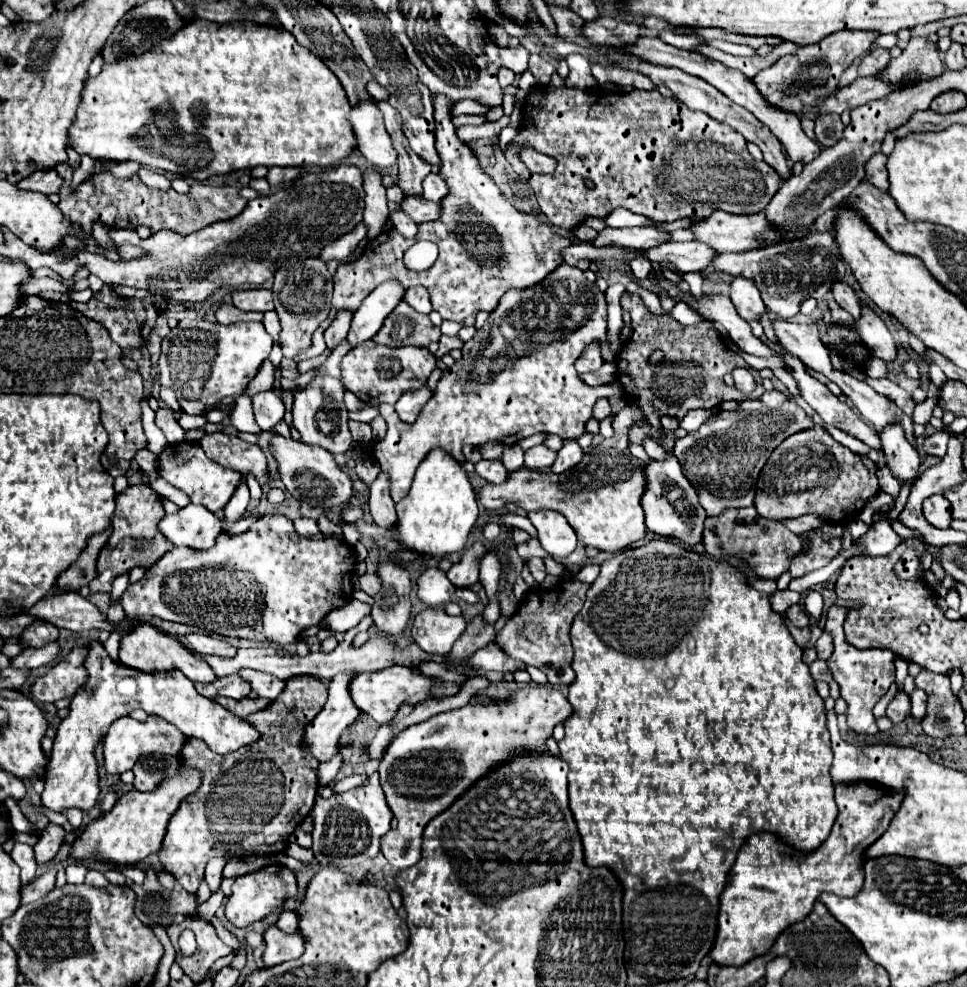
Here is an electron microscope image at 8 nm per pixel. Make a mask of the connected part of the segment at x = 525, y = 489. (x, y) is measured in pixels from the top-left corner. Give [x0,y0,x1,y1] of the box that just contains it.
[478,403,646,553]

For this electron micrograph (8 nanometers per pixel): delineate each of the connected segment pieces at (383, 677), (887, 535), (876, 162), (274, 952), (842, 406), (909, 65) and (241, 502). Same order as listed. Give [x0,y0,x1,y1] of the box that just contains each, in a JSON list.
[[350,665,460,725],[858,521,904,557],[866,153,888,191],[262,925,304,967],[780,353,880,449],[878,37,944,85],[224,479,250,523]]

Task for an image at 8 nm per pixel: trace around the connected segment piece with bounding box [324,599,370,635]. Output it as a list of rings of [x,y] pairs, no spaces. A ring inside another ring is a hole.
[[[352,599],[346,607],[332,611],[326,619],[324,619],[324,629],[328,629],[334,635],[342,635],[348,629],[356,627],[360,623],[360,619],[364,615],[370,613],[370,607],[366,603],[360,603],[356,599]]]

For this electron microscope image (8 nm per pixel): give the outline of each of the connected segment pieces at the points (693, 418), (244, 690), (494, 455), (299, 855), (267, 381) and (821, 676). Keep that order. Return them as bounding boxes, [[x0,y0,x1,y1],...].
[[679,405,720,432],[200,675,252,699],[480,443,502,459],[286,845,314,863],[246,361,274,397],[810,659,832,683]]

